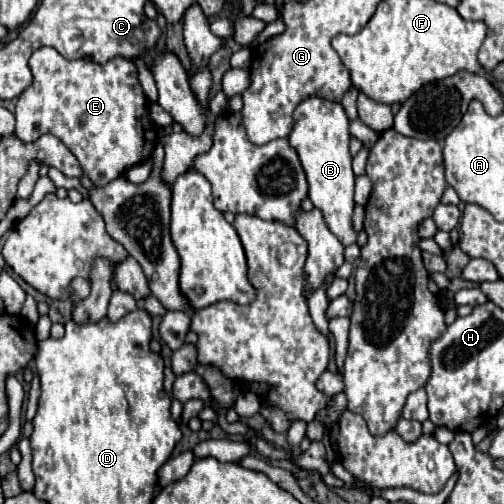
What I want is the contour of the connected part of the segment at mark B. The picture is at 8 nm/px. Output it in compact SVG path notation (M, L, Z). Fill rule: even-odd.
M308 97L304 99L296 111L292 113L294 127L288 135L290 145L296 149L304 173L310 185L310 201L316 209L322 211L328 229L342 241L342 245L356 243L356 233L352 229L352 211L354 211L354 173L352 173L352 157L348 151L350 133L348 133L348 117L340 103Z

